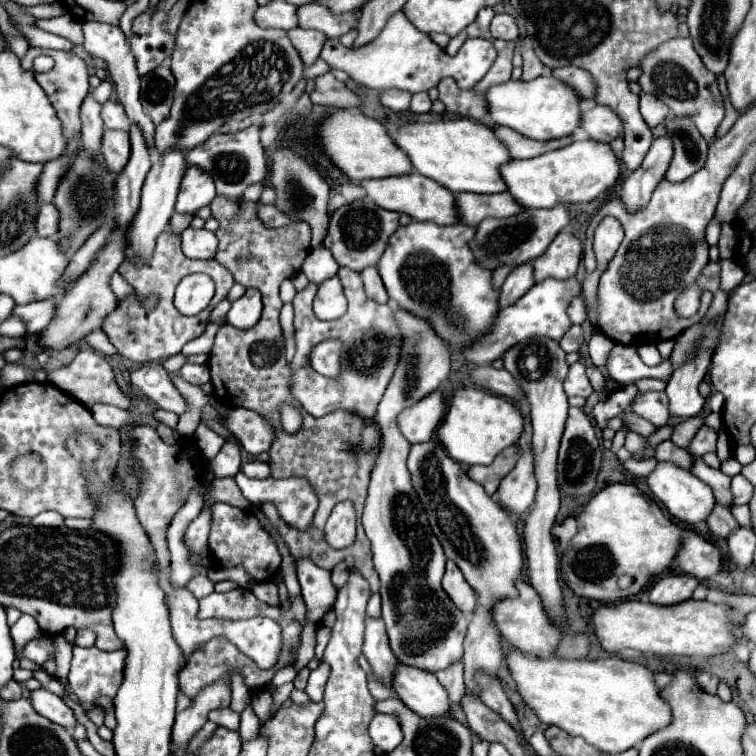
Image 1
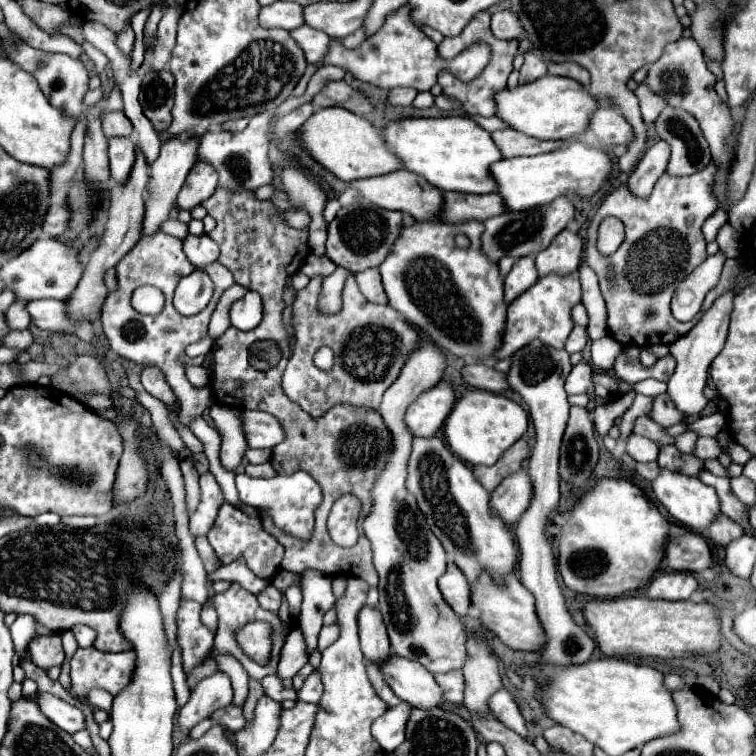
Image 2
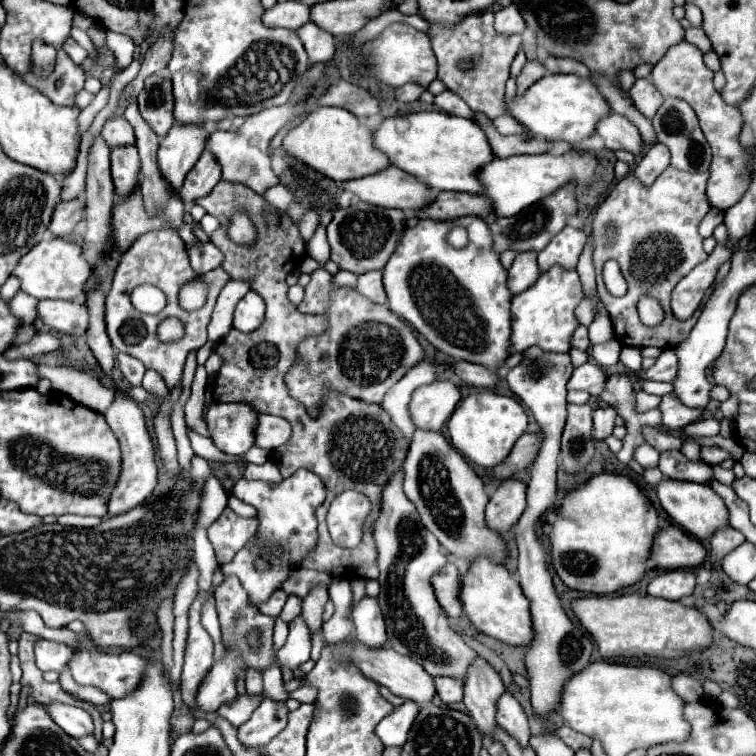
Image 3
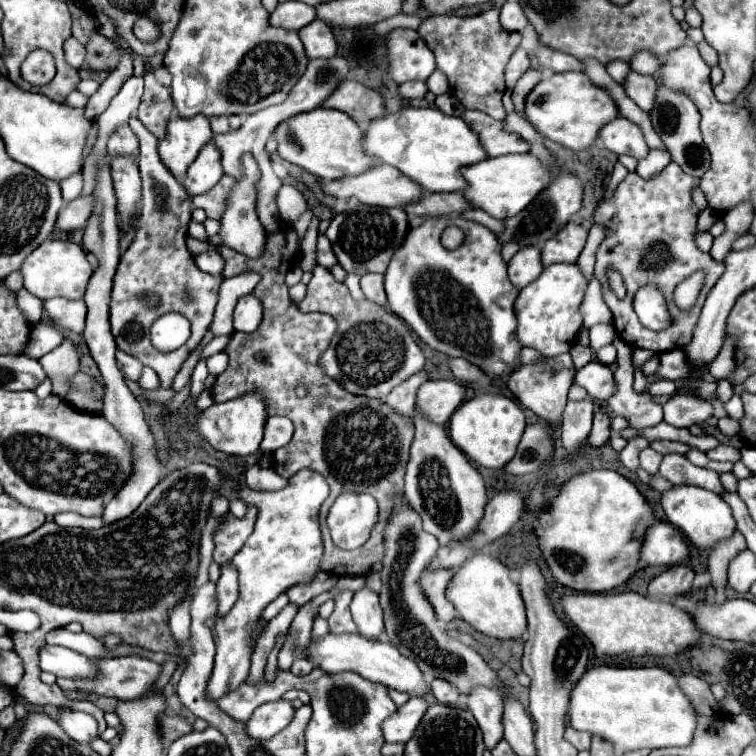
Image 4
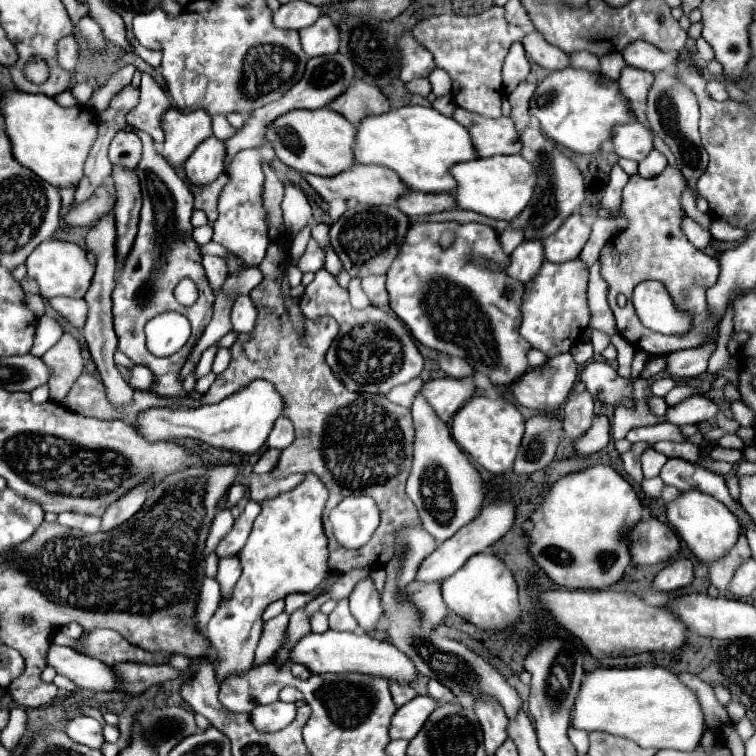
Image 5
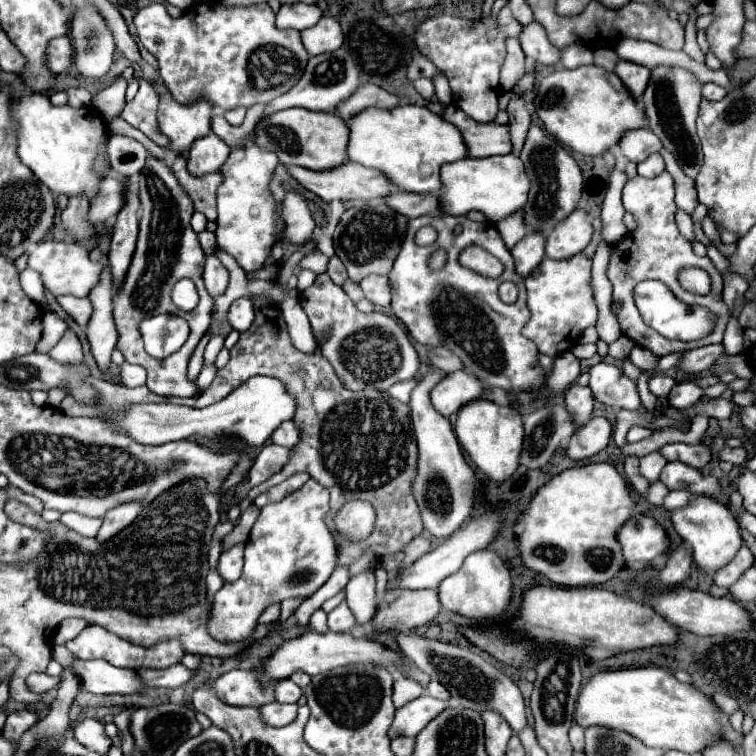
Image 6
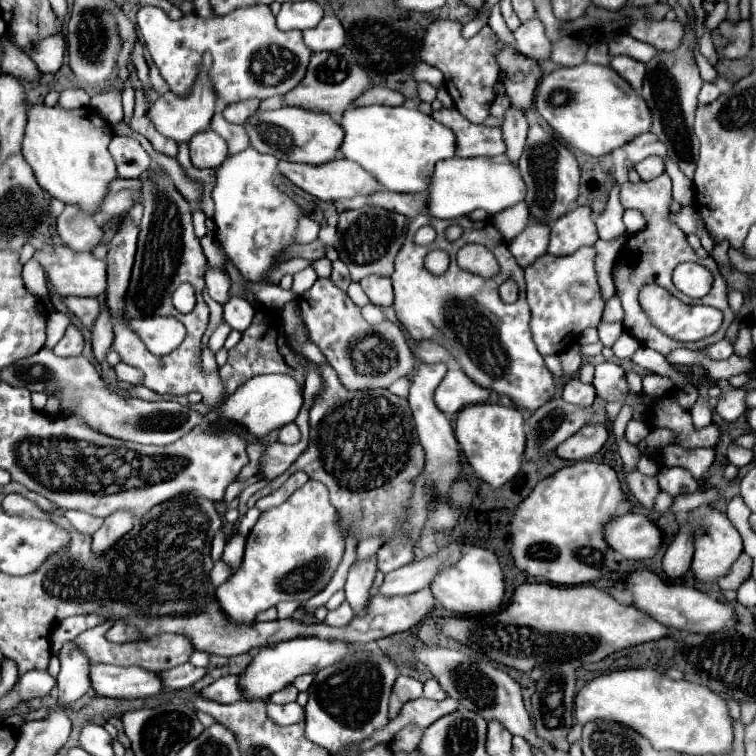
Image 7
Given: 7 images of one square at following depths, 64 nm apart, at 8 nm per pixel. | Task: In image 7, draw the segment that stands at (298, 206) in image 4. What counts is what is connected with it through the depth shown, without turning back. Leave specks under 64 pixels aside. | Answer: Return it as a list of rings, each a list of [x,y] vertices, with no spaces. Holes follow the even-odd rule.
[[[302,216],[300,224],[298,224],[296,236],[304,236],[306,242],[314,242],[316,236],[318,236],[318,230],[320,230],[320,226],[314,220],[310,220],[308,216]]]

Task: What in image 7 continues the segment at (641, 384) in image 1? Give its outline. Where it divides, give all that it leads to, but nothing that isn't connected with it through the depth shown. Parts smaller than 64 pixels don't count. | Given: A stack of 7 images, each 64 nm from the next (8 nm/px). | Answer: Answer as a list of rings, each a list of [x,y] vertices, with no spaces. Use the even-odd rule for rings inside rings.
[[[646,374],[642,378],[642,382],[644,382],[644,394],[650,398],[660,398],[660,396],[664,396],[664,392],[674,388],[670,378],[658,376],[658,374]]]

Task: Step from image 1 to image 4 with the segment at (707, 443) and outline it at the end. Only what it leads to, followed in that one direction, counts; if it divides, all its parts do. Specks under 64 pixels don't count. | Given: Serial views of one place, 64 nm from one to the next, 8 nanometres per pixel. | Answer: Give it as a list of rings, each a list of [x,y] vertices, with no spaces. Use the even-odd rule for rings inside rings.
[[[716,446],[714,450],[708,450],[706,456],[710,460],[726,460],[726,462],[738,462],[740,460],[740,450],[732,448],[732,446]]]

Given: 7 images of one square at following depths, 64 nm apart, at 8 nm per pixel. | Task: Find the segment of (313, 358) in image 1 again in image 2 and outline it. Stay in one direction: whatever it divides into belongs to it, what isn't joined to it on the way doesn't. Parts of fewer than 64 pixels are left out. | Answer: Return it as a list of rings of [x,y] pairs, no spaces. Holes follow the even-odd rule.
[[[320,348],[320,350],[316,352],[316,356],[314,356],[314,364],[320,366],[322,370],[332,368],[332,360],[334,360],[334,354],[332,354],[330,348]]]

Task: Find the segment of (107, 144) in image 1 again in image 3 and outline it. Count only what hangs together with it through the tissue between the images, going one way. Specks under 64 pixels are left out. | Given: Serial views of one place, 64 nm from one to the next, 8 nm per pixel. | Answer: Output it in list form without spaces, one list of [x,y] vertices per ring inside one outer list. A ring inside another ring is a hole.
[[[114,148],[110,154],[110,162],[112,162],[112,180],[114,180],[114,188],[116,194],[126,198],[130,196],[140,180],[140,158],[138,158],[138,150],[134,148]]]

